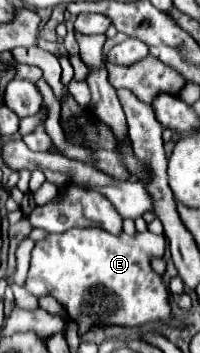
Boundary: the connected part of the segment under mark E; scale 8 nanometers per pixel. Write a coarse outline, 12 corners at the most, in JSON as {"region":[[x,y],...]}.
{"region":[[47,234],[23,288],[77,324],[169,324],[165,236]]}

